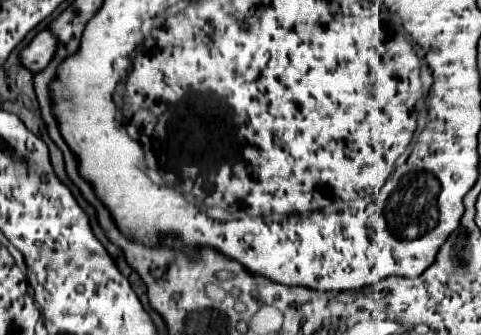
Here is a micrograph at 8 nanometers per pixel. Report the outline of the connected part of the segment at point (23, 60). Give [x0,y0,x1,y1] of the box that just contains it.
[18,29,56,73]

